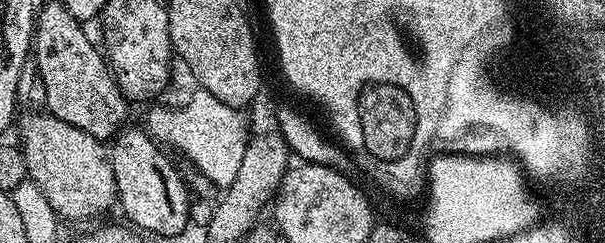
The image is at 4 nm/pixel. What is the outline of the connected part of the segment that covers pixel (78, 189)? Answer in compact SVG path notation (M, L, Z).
M48 113L42 115L27 115L23 124L19 127L19 135L23 138L21 150L25 157L25 165L30 182L35 183L45 193L45 199L49 205L53 205L55 214L60 220L67 219L91 219L102 211L107 211L117 203L115 194L115 178L111 168L111 156L108 148L89 133L69 125L66 121L58 120L57 117Z

